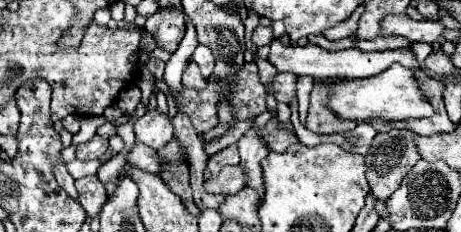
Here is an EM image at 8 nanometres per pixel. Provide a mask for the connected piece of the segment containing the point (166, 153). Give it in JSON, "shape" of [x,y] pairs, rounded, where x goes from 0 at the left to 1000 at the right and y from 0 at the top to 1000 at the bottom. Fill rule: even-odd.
{"shape":[[[373,603],[343,664],[351,681],[351,741],[347,741],[351,776],[360,776],[360,793],[369,793],[364,810],[373,810],[373,828],[382,828],[395,853],[395,871],[403,879],[403,897],[425,931],[430,897],[416,862],[416,819],[408,793],[412,741],[408,741],[408,707],[399,690],[399,638],[390,638],[382,621],[382,603]]]}

